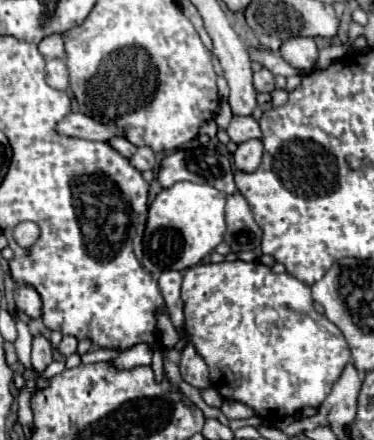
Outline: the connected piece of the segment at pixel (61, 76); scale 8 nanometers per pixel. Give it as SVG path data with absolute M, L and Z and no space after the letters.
M55 58L47 62L47 70L45 70L45 78L47 84L57 88L57 90L67 90L69 86L69 70L65 66L63 58Z

